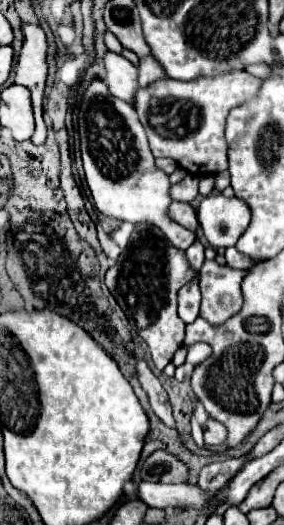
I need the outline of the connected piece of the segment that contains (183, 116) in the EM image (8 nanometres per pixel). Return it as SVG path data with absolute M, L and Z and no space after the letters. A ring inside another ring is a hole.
M242 70L218 74L216 78L196 78L190 82L160 78L150 86L136 90L134 110L148 134L152 154L156 158L166 156L176 160L180 168L194 176L228 170L228 146L224 140L226 116L234 106L240 106L246 100L254 98L260 84L262 80Z

